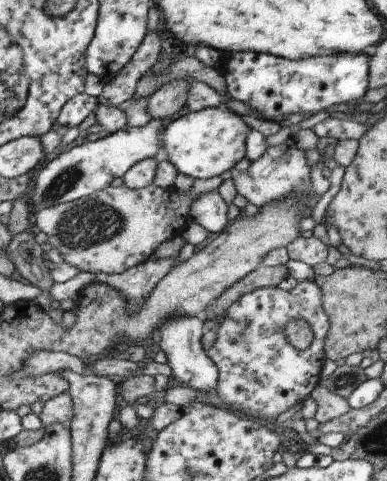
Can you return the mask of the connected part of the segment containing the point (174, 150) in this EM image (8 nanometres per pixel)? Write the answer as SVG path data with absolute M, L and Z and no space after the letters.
M207 107L173 121L163 134L168 160L179 172L193 179L207 179L231 170L245 156L245 138L253 128L235 112L224 107Z

